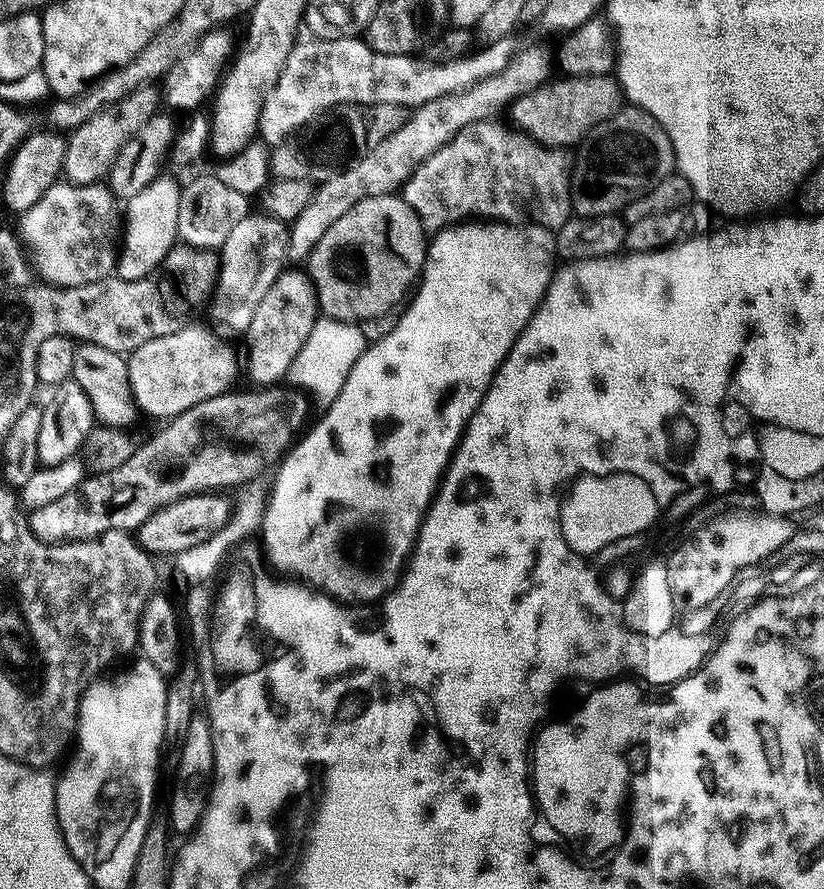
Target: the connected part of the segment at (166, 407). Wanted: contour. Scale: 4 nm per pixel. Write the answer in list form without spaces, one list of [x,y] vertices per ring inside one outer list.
[[[185,323],[174,334],[166,334],[162,338],[154,338],[142,346],[138,346],[127,357],[127,376],[129,395],[141,413],[148,416],[164,416],[171,418],[183,411],[193,411],[202,406],[210,398],[222,395],[233,387],[238,372],[238,356],[232,353],[226,344],[219,344],[215,336],[198,324]]]

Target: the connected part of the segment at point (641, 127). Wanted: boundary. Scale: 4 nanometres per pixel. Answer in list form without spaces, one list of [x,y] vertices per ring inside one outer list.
[[[635,106],[621,107],[619,112],[588,133],[575,152],[572,165],[572,211],[578,216],[610,216],[619,213],[630,201],[637,200],[658,182],[662,182],[662,178],[673,175],[676,168],[672,139],[652,115]]]

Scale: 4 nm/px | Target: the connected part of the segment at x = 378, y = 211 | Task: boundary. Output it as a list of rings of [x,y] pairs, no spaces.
[[[403,195],[375,196],[359,200],[354,207],[346,210],[346,214],[342,214],[342,218],[338,218],[338,222],[334,222],[334,226],[330,226],[330,230],[326,230],[326,234],[322,234],[322,238],[318,238],[306,261],[306,275],[316,291],[319,311],[327,319],[359,322],[374,318],[374,314],[386,314],[390,306],[401,303],[405,299],[403,296],[409,295],[410,289],[423,273],[425,255],[425,226]]]

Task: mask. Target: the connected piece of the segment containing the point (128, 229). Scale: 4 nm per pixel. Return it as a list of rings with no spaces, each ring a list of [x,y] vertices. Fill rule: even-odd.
[[[157,177],[149,182],[134,198],[126,201],[126,215],[122,220],[122,243],[118,248],[118,275],[121,280],[140,280],[148,276],[166,258],[173,244],[177,243],[179,183]]]

